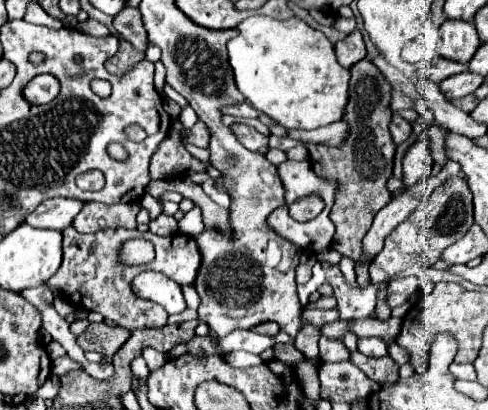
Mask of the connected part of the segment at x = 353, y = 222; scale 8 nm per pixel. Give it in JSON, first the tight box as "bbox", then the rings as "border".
{"bbox":[307,59,395,263],"border":[[[363,59],[351,67],[345,119],[351,127],[351,137],[343,147],[307,145],[313,171],[323,179],[337,181],[339,185],[335,205],[331,209],[331,221],[337,229],[333,235],[333,247],[355,263],[363,261],[363,235],[369,231],[375,211],[385,207],[393,197],[385,187],[387,179],[391,177],[395,155],[395,143],[391,141],[389,133],[391,117],[391,85],[369,59]]]}

